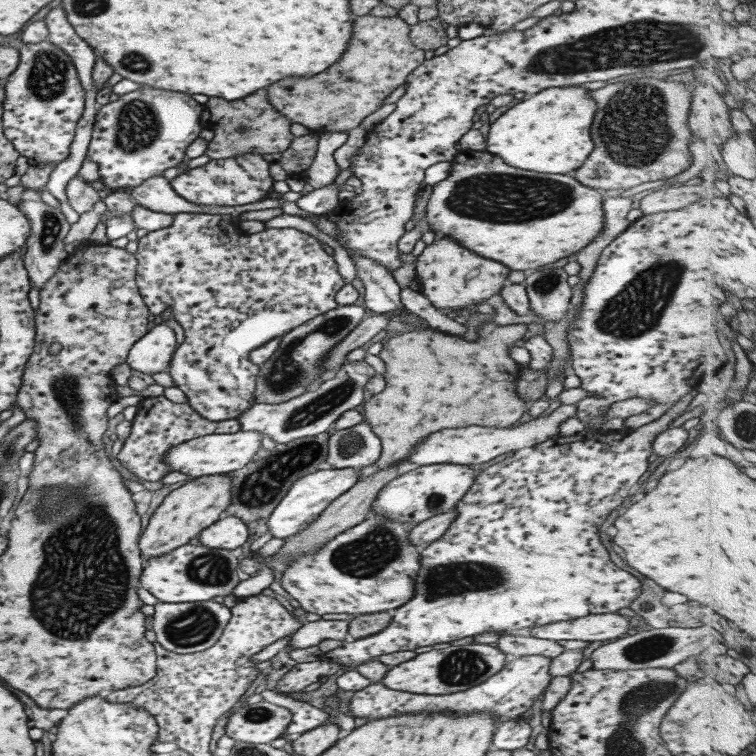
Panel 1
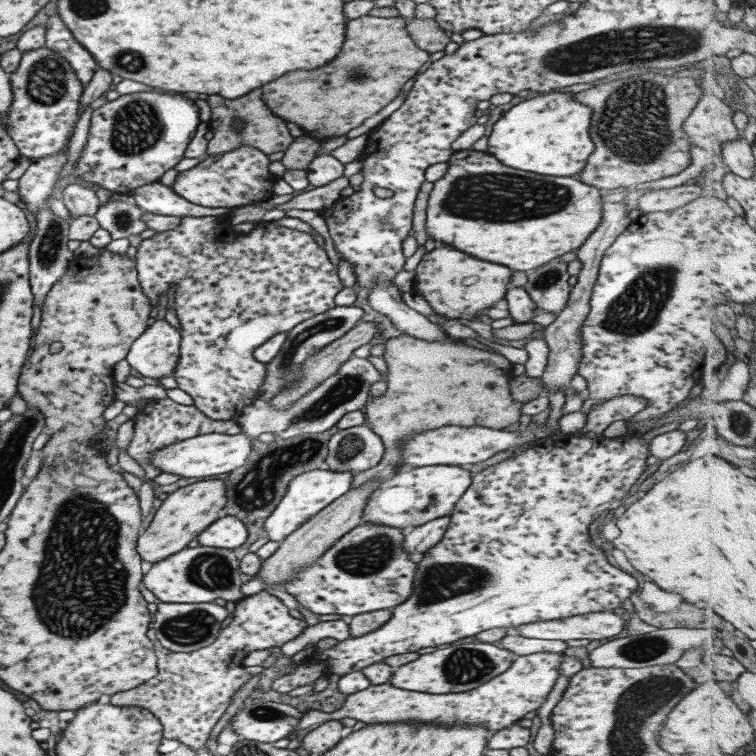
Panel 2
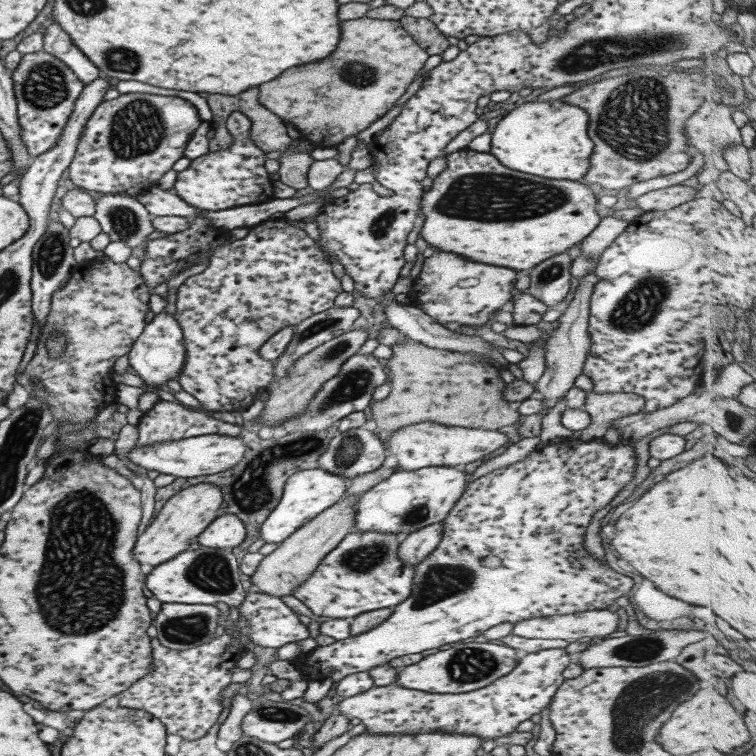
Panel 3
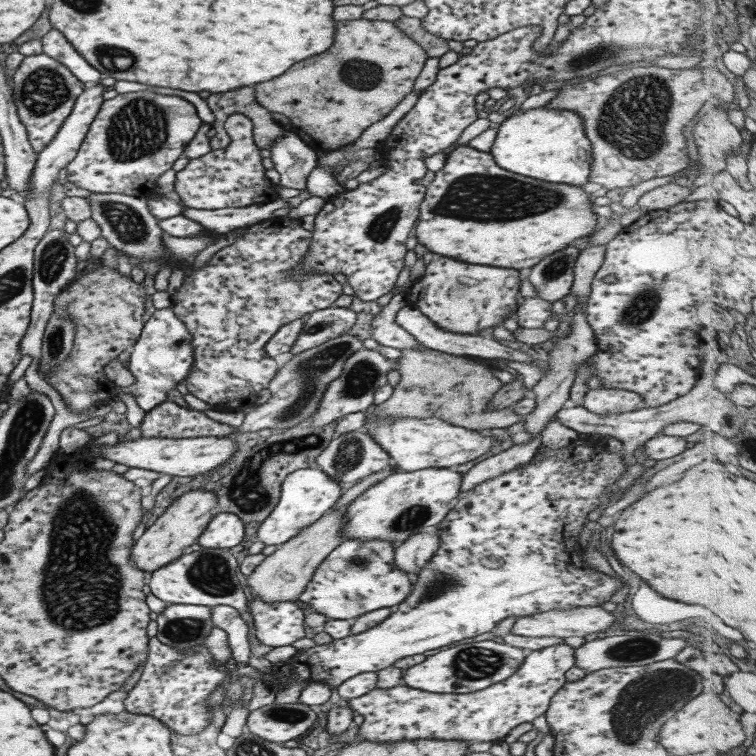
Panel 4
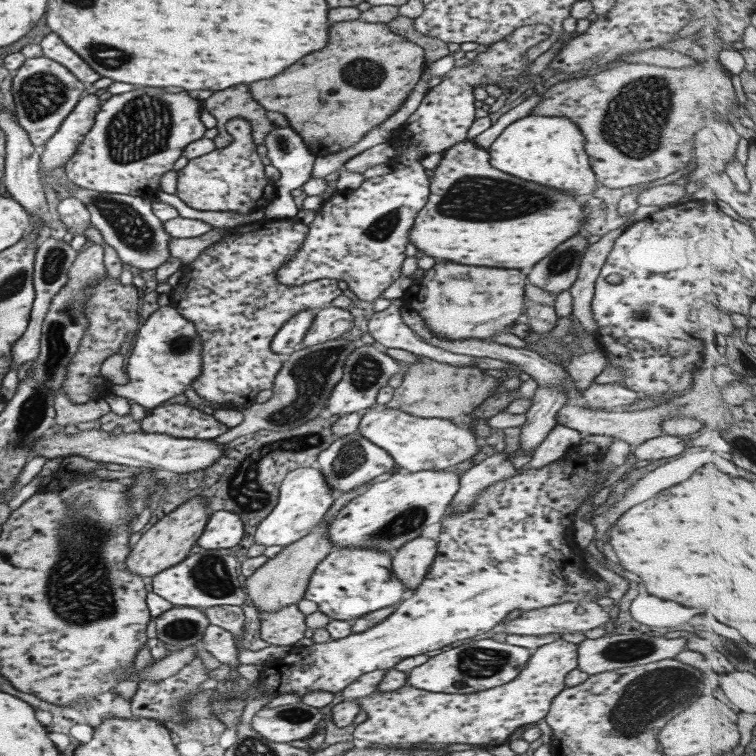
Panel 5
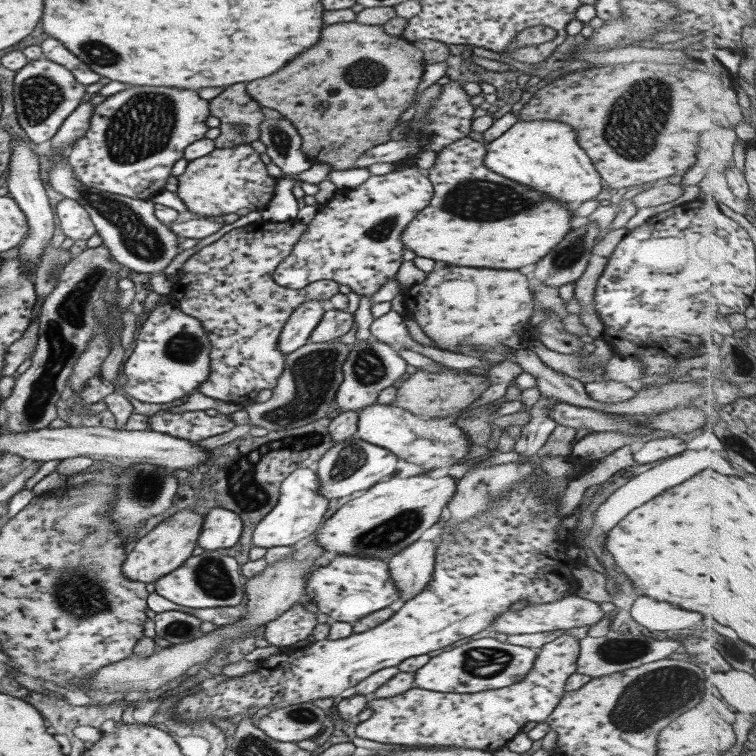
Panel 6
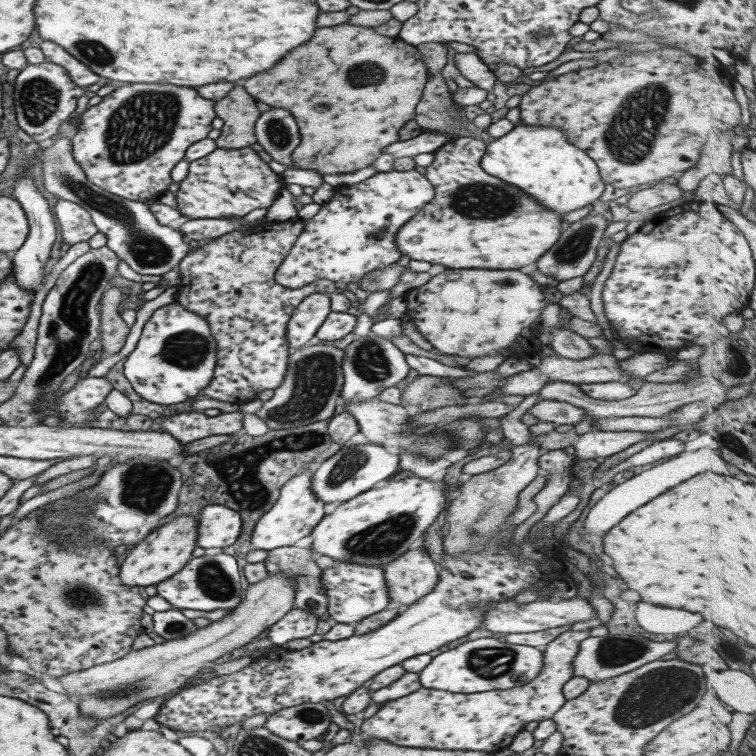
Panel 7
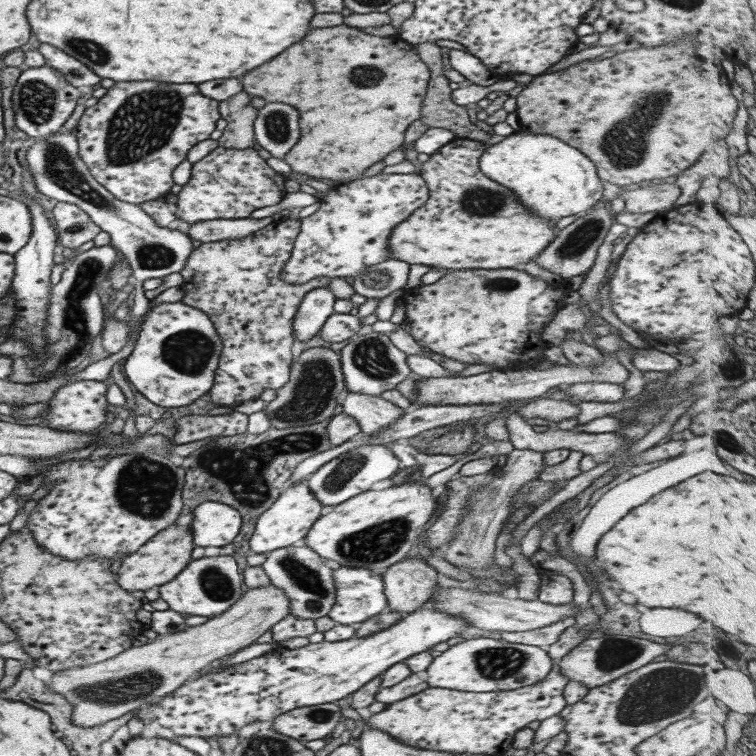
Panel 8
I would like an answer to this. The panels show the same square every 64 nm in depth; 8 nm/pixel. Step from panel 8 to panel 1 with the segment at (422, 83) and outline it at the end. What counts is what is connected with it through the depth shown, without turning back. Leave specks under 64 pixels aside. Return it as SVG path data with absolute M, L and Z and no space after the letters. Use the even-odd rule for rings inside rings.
M361 15L353 22L349 48L329 68L311 78L283 78L267 86L267 102L292 123L302 124L312 134L346 132L379 108L405 77L424 61L423 51L408 37L410 26L401 18Z

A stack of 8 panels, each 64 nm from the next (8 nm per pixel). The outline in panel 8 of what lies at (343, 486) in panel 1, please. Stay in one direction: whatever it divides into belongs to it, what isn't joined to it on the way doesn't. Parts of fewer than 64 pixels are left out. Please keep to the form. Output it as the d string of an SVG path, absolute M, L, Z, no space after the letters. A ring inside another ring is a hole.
M305 479L285 487L280 491L273 504L257 517L252 535L248 540L250 549L253 553L261 554L268 553L275 548L293 545L293 542L304 538L311 525L320 517L321 507L322 504L315 500Z

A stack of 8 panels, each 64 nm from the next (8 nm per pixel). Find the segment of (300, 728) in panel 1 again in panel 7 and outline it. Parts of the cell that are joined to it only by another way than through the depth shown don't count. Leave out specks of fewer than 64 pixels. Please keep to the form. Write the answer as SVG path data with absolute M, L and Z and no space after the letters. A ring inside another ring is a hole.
M589 630L570 631L556 636L545 644L542 654L543 662L540 673L528 680L525 685L514 686L505 690L487 690L485 694L451 693L447 690L433 690L418 688L407 696L378 703L378 710L367 719L362 719L358 725L358 732L365 738L380 738L397 746L409 748L435 748L435 750L483 750L486 753L495 753L507 748L517 732L521 731L527 722L541 722L550 719L566 701L562 688L572 677L572 660L577 654L578 644L589 637Z

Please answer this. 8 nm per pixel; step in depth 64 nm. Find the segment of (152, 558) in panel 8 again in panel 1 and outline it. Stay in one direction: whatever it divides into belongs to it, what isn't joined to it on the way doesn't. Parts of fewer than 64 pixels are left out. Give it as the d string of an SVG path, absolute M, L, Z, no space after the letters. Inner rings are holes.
M220 474L191 478L182 485L176 486L175 490L163 497L149 517L145 530L139 535L140 554L153 558L170 553L171 550L195 538L200 530L211 526L230 505L230 486L231 481L228 476Z

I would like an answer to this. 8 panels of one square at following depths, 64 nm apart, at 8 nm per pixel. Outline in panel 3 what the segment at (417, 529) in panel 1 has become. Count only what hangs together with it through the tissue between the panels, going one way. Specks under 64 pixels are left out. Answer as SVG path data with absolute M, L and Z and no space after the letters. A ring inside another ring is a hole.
M439 521L410 532L399 541L397 556L402 563L410 564L414 568L437 546L442 531L442 521Z

